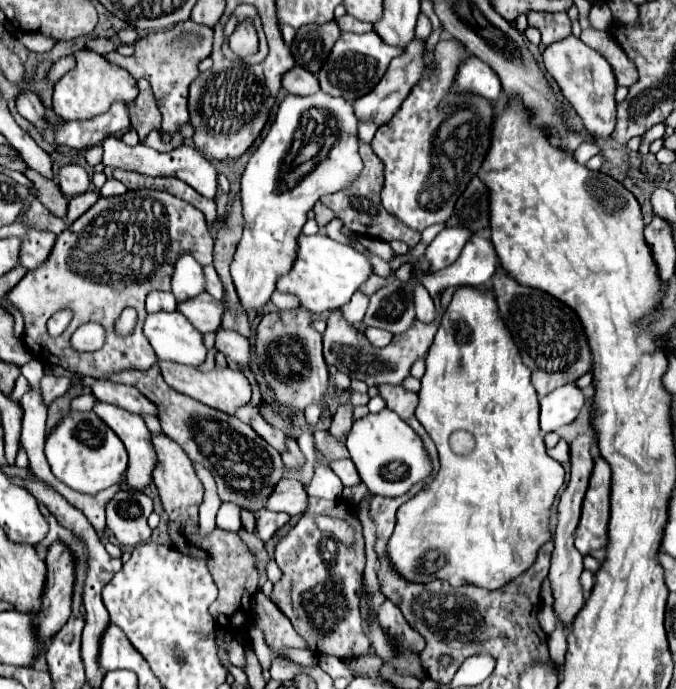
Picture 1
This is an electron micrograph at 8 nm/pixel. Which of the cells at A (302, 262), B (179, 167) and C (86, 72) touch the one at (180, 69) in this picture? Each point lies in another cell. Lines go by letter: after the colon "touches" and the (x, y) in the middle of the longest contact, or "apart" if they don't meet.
A: apart
B: touches (161, 151)
C: touches (120, 67)

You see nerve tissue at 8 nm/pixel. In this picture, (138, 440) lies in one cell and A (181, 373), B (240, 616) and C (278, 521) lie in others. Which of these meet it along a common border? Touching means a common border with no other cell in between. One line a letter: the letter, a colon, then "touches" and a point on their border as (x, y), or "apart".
A: apart
B: touches (156, 457)
C: apart

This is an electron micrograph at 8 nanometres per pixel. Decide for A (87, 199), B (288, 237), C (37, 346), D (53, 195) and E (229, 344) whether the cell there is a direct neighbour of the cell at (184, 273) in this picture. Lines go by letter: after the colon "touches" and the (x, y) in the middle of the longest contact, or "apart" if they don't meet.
A: apart
B: apart
C: touches (175, 264)
D: apart
E: apart

